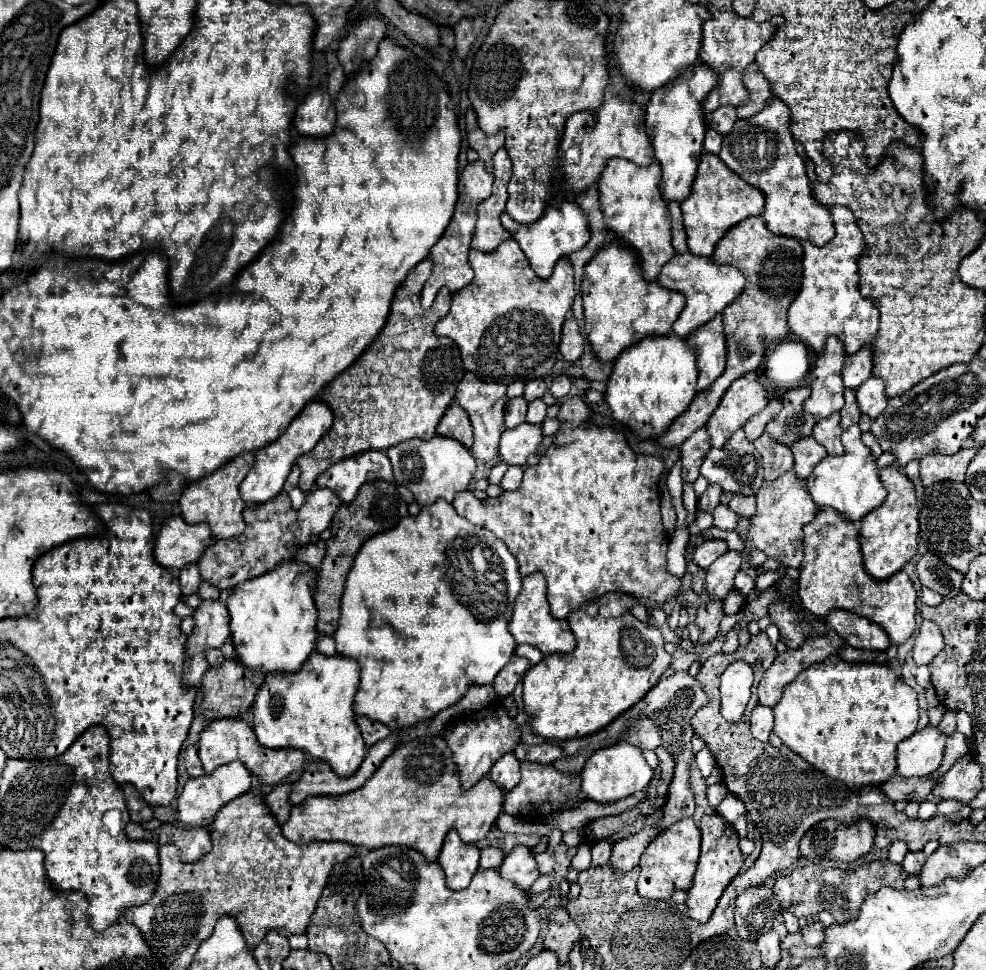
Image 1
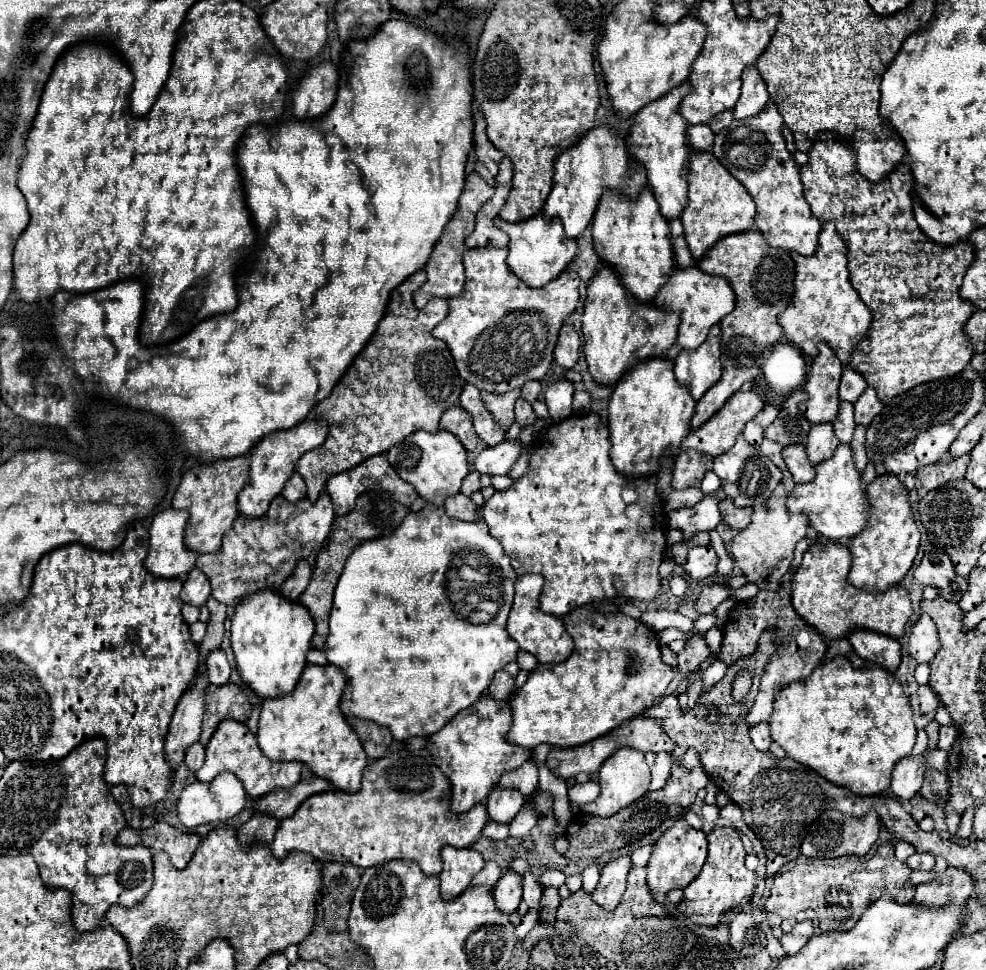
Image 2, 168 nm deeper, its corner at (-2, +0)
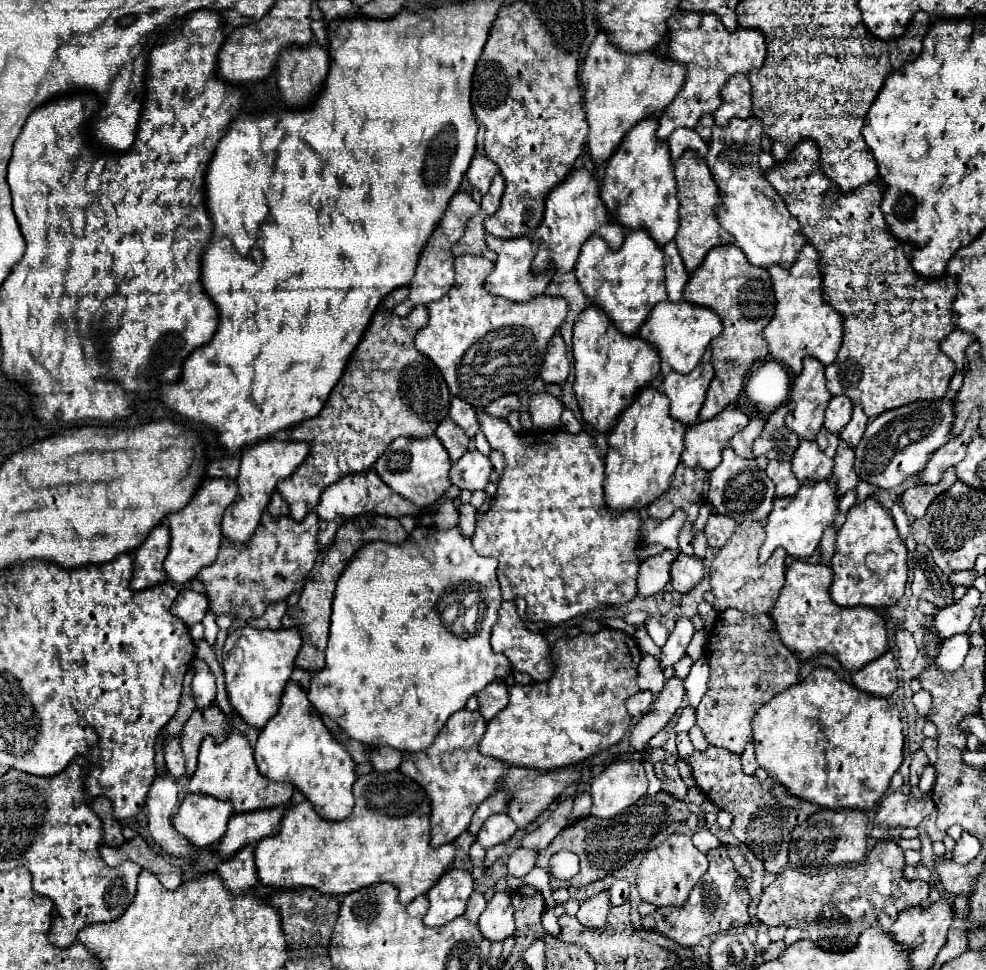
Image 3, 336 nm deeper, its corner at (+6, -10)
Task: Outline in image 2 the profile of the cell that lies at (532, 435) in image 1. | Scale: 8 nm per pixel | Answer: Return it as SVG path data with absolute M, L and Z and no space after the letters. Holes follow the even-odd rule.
M503 440L493 448L485 448L477 454L473 466L481 474L507 474L517 462L523 444L519 440Z

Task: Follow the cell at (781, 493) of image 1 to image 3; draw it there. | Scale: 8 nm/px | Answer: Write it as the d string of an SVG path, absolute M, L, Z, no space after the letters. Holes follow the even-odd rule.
M743 522L737 526L729 542L723 548L719 548L709 568L709 584L711 584L711 592L715 594L715 602L713 602L715 610L737 608L747 614L763 614L775 606L779 598L779 590L785 584L787 554L785 550L779 548L765 564L759 564L757 554L763 544L763 538L765 538L765 530L759 522Z

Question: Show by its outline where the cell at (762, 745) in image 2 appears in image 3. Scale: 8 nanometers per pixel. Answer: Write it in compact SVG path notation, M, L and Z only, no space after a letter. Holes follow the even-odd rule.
M753 742L747 744L745 752L741 754L741 762L743 762L743 770L745 770L747 776L753 776L755 770L759 768L759 766L757 766L757 760L755 760L755 746L753 746Z

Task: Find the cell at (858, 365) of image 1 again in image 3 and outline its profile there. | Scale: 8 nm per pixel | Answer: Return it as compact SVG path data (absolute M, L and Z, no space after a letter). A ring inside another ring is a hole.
M833 396L829 406L827 406L827 414L825 414L825 428L827 432L833 434L841 434L841 430L847 426L847 422L851 420L851 410L853 404L849 402L849 398L843 396Z

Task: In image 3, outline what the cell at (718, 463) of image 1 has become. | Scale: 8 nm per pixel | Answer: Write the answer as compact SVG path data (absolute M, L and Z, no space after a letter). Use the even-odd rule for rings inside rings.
M729 446L723 450L723 462L709 472L709 502L713 504L717 514L725 514L739 524L745 520L757 520L763 522L769 516L769 510L773 508L775 498L775 486L767 478L765 470L757 468L757 462L753 458L741 458L737 456Z

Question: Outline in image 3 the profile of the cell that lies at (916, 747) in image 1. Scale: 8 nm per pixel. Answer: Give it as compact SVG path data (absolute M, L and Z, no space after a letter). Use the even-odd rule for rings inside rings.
M932 793L925 794L921 799L915 799L907 794L887 794L875 814L873 824L883 828L903 826L903 828L917 828L921 820L936 810L932 800Z

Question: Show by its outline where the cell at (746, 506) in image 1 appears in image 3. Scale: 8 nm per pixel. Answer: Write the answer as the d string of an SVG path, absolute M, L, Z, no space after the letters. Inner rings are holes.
M713 514L709 516L707 524L705 524L705 536L707 536L707 544L711 548L721 548L733 534L737 522L733 518L727 518L727 516L719 516L719 514Z

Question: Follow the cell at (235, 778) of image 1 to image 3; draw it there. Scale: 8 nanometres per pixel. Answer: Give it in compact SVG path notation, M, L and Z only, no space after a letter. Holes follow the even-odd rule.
M187 794L173 816L173 826L195 846L205 848L221 840L231 816L233 806L229 802L207 794Z

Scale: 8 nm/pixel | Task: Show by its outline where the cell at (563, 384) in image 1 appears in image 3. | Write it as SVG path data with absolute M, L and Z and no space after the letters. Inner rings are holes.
M547 392L533 394L529 398L529 414L537 430L557 430L561 424L559 422L561 412L563 412L563 402Z

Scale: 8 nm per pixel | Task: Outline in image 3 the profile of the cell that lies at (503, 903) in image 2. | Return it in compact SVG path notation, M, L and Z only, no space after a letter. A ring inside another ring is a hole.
M497 892L489 902L485 912L479 918L479 930L483 938L489 942L503 942L505 938L513 936L515 922L513 922L513 906L507 892Z

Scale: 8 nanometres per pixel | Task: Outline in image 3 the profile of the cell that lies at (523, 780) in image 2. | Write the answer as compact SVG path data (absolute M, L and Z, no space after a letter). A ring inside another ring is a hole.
M495 792L493 796L489 796L487 800L483 800L471 820L471 826L469 826L469 832L471 836L477 836L477 832L481 830L481 826L485 824L485 820L493 814L499 814L499 812L505 812L505 804L507 804L507 794L505 792Z

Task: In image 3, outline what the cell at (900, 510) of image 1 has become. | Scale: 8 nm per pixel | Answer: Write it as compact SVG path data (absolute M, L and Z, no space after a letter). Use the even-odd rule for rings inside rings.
M867 498L865 502L855 504L847 512L847 520L837 532L835 554L833 554L829 566L833 570L833 584L829 590L831 590L831 600L837 606L843 606L843 608L869 606L869 608L881 610L881 608L893 606L903 596L905 584L907 584L907 548L897 534L891 514L887 510L883 510L875 498Z

